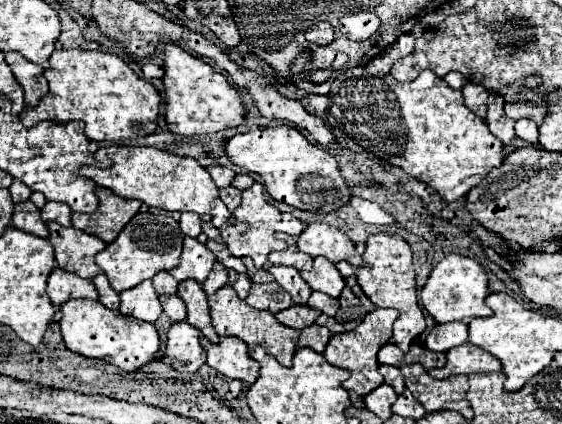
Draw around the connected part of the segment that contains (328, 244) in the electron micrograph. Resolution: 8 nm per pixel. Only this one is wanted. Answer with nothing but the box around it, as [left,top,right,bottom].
[297,222,363,266]

